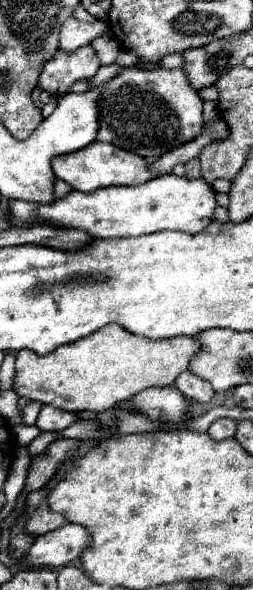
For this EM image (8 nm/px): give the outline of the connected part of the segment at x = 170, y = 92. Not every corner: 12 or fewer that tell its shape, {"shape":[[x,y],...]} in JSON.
{"shape":[[183,70],[105,84],[97,140],[153,162],[201,136]]}

